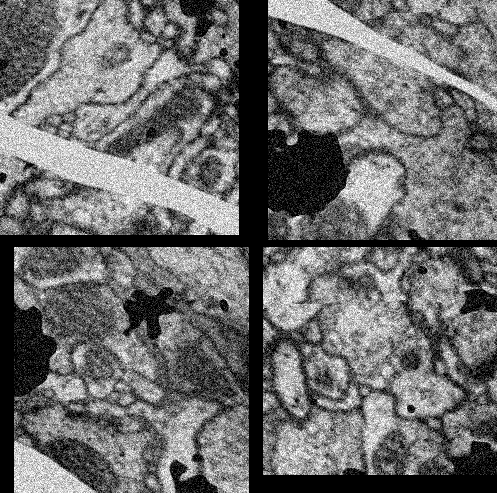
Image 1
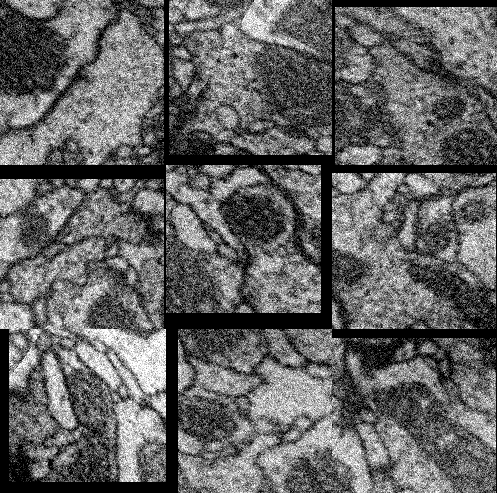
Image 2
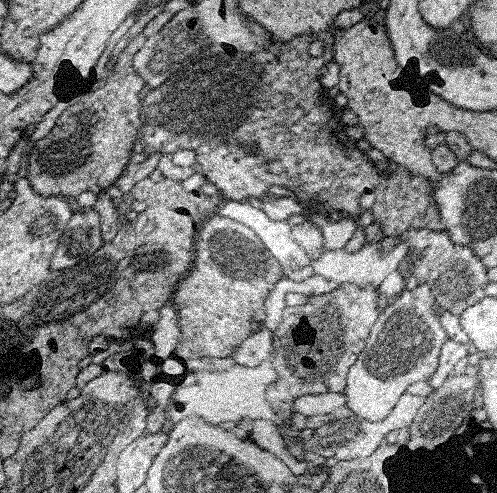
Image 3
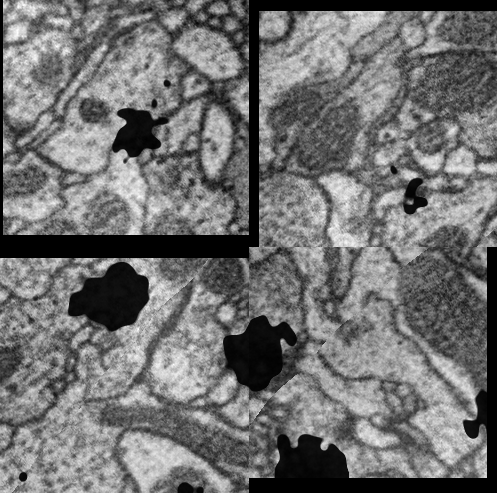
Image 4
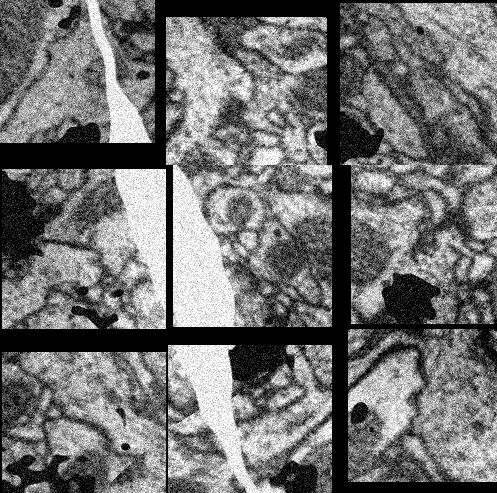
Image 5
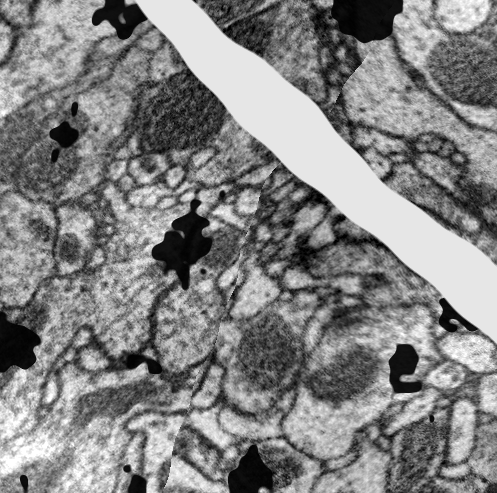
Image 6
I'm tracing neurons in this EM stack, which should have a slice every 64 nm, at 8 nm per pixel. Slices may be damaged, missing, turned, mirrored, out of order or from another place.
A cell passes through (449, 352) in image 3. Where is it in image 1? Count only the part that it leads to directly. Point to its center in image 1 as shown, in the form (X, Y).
(313, 334)

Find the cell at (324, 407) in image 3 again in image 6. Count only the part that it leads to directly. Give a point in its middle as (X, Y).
(251, 427)

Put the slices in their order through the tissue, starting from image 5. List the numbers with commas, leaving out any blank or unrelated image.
5, 1, 4, 6, 2, 3

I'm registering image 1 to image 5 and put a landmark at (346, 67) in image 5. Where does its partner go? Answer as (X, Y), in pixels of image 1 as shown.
(90, 296)

